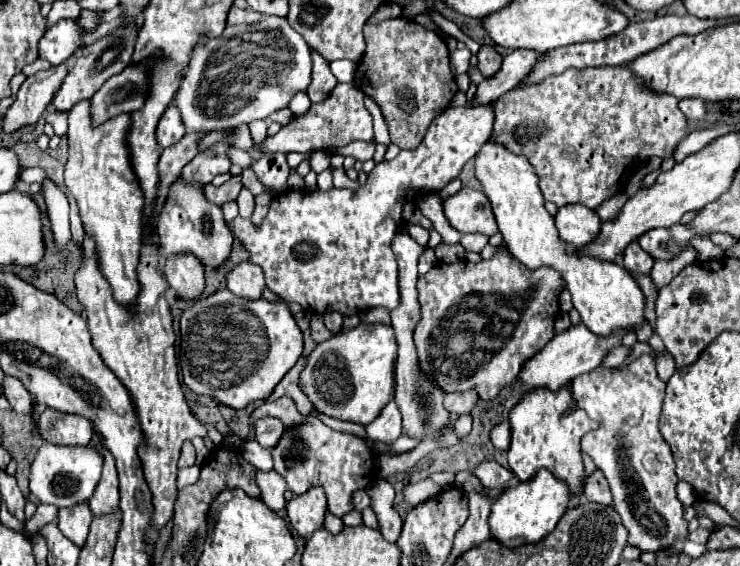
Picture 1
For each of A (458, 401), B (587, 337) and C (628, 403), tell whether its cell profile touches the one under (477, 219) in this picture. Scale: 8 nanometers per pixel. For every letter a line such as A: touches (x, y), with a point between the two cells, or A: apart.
A: apart
B: apart
C: apart

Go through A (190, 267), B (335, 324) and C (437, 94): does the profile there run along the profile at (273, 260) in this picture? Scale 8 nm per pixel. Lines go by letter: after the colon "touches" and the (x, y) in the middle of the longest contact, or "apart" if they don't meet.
A: apart
B: touches (333, 312)
C: touches (426, 131)

